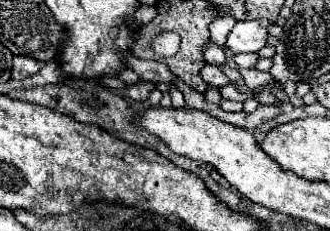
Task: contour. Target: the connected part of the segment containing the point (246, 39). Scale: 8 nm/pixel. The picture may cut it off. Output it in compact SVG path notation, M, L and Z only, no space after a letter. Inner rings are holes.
M238 21L226 37L226 47L232 53L256 53L266 45L270 21Z

